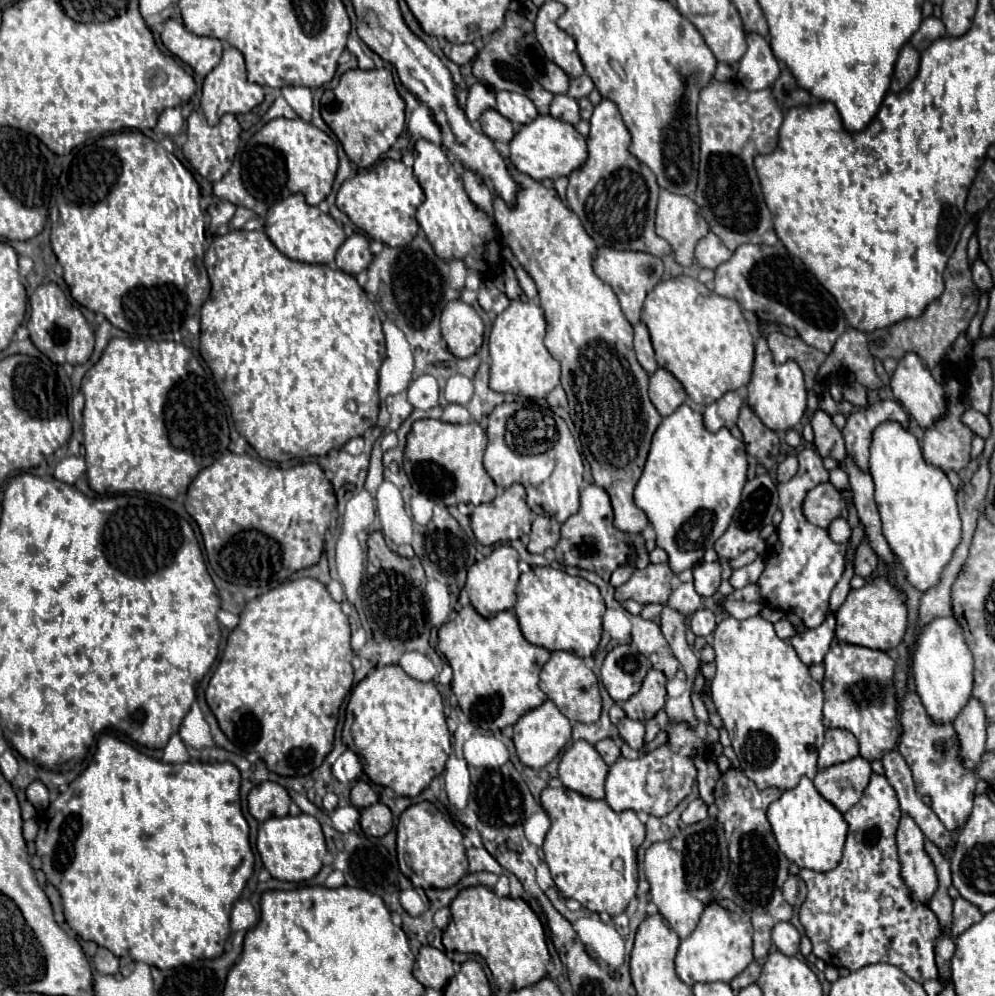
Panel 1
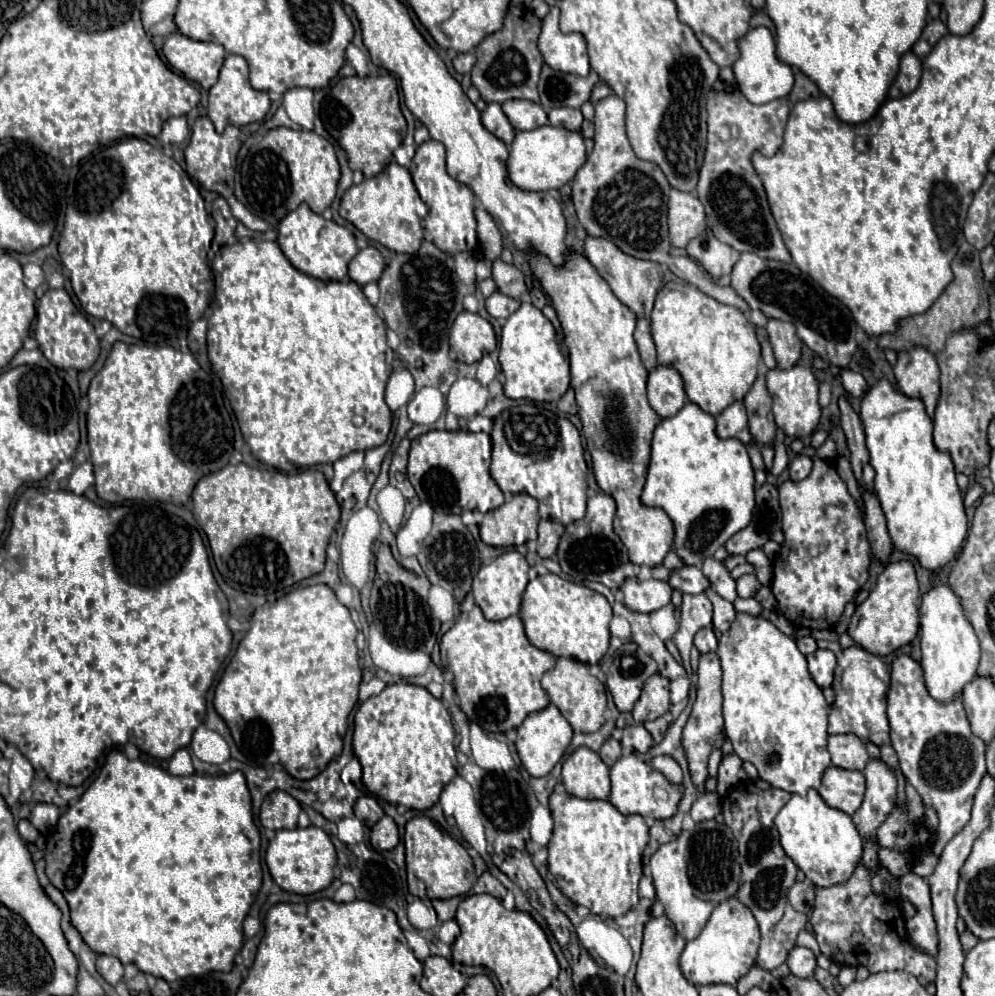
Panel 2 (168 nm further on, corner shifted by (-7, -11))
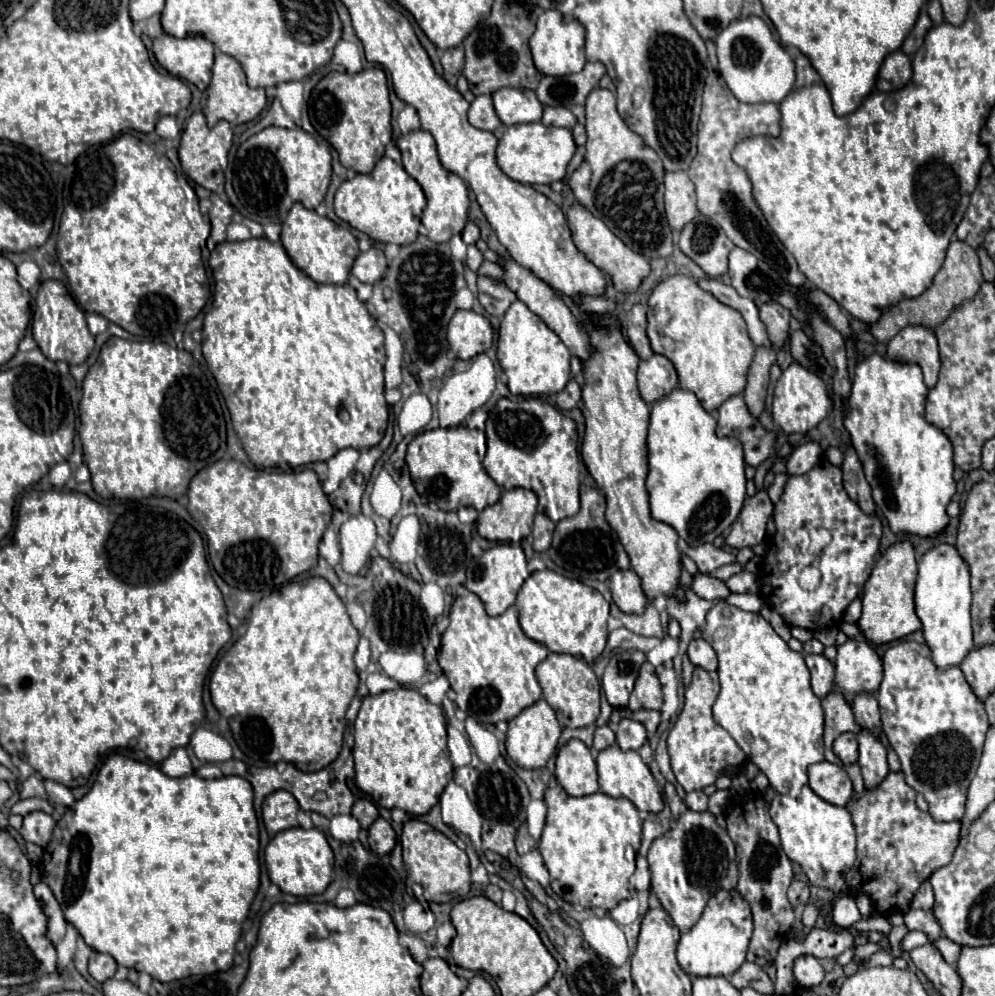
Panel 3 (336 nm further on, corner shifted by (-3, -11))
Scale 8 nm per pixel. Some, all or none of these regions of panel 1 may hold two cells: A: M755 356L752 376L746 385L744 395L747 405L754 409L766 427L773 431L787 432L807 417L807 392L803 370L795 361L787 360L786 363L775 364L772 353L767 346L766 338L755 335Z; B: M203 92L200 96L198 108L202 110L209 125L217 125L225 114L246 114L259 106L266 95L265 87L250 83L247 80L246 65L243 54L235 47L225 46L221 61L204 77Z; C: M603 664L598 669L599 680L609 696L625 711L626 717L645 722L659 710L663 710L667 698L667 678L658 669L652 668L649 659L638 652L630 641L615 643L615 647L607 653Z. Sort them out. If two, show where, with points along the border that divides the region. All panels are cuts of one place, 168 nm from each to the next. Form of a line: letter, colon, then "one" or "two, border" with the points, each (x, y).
A: one
B: one
C: two, border (651, 667), (644, 675), (640, 687), (619, 704)

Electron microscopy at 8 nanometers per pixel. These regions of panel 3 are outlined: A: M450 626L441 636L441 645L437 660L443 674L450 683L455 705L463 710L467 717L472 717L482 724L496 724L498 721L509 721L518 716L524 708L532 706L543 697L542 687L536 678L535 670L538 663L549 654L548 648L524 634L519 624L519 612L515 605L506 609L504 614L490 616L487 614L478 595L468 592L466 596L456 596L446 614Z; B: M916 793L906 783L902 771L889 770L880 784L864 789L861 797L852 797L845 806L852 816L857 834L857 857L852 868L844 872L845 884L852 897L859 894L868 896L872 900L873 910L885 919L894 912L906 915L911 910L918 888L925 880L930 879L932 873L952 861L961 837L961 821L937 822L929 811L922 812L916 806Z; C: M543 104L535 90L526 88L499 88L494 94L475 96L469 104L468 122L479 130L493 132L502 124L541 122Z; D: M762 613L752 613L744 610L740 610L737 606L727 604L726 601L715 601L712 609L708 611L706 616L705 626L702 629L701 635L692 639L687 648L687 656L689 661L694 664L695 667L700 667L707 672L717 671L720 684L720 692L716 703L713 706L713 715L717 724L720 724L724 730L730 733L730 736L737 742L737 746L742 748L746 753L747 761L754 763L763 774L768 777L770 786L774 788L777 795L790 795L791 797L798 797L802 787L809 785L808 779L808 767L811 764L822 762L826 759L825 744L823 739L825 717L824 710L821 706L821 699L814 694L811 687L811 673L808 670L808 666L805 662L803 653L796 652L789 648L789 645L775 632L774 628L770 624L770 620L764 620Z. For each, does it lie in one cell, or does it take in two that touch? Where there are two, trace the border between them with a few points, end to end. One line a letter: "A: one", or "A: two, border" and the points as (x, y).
A: one
B: one
C: two, border (491, 95), (493, 109), (502, 123)
D: two, border (700, 635), (715, 651), (718, 663), (717, 670)

